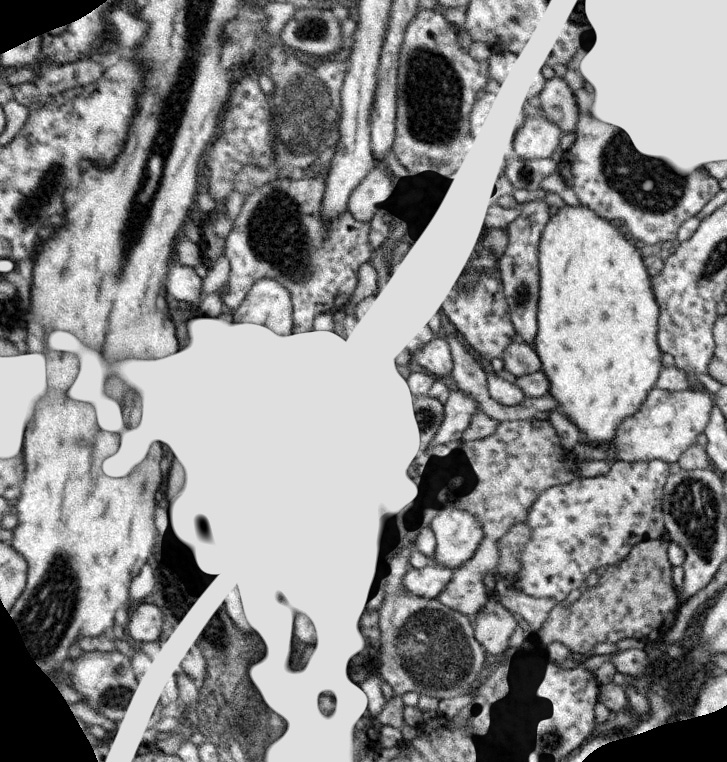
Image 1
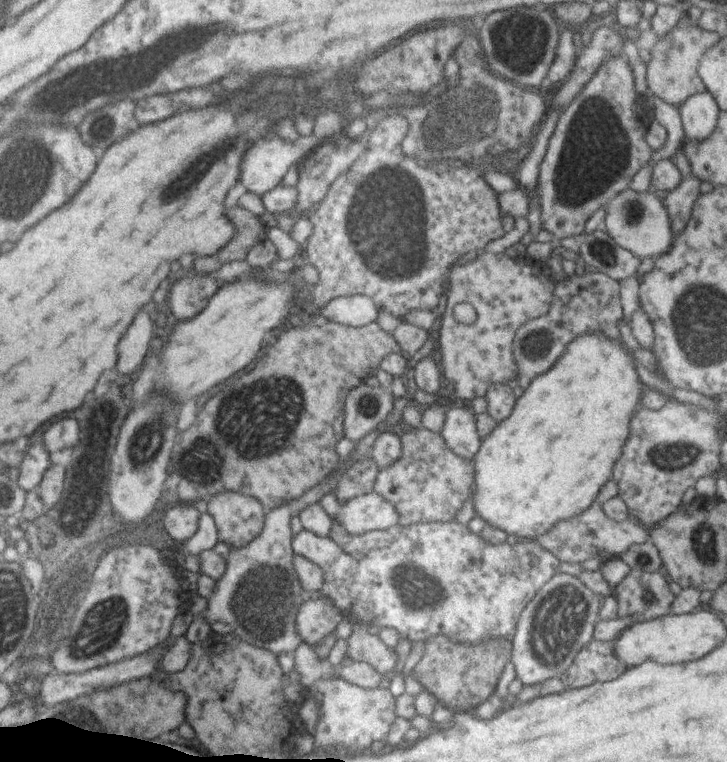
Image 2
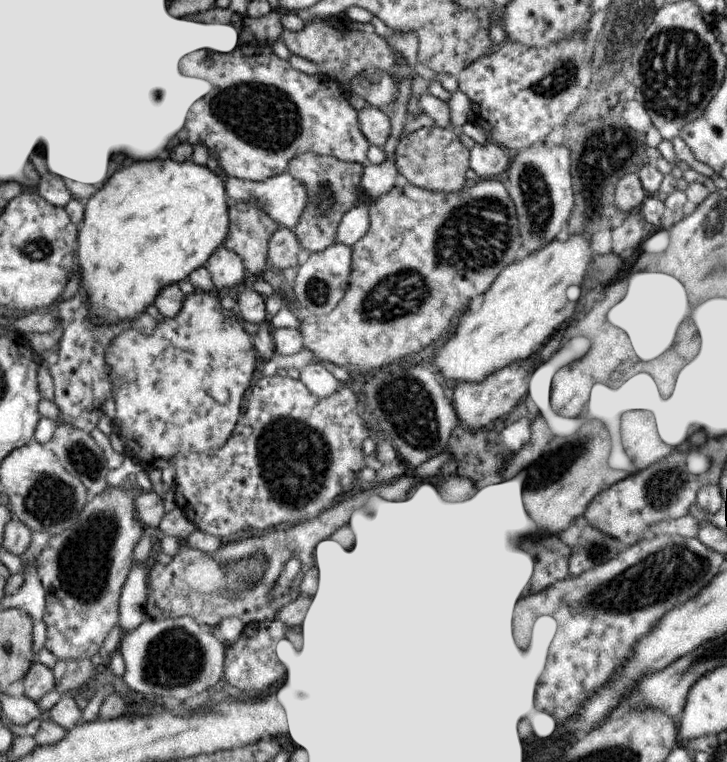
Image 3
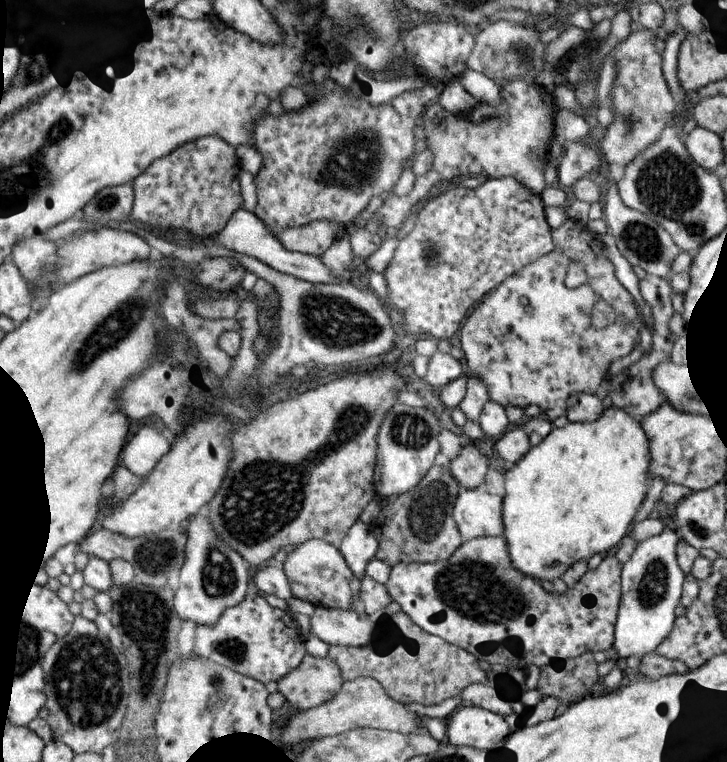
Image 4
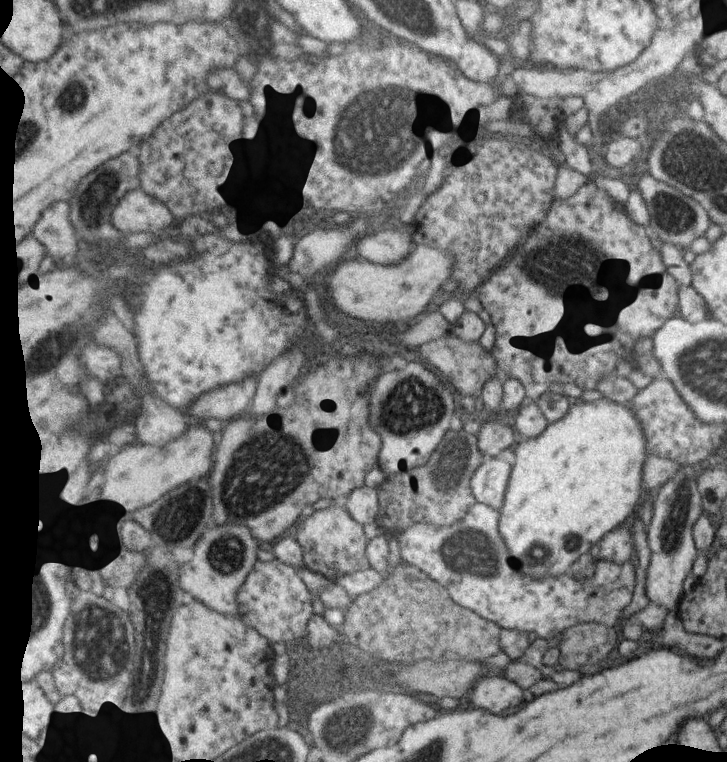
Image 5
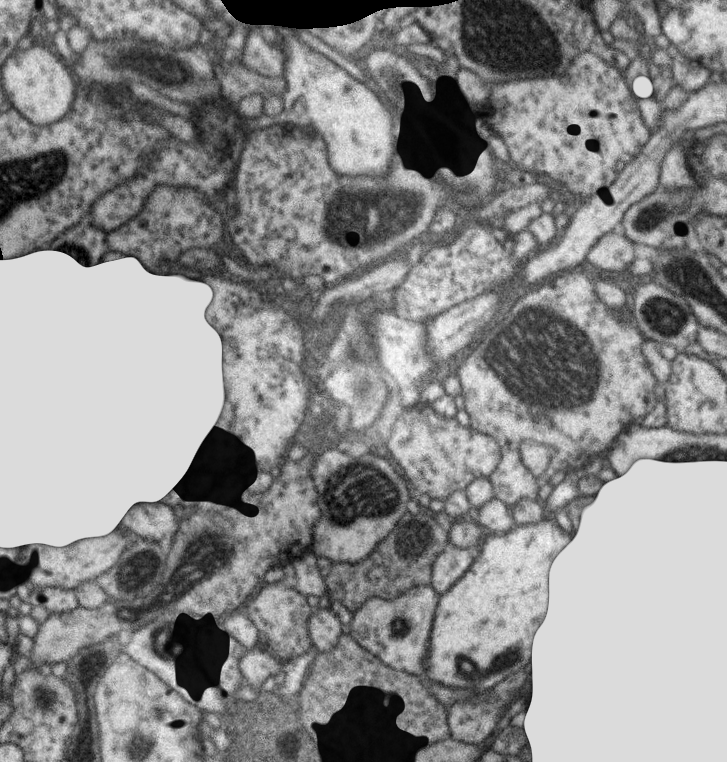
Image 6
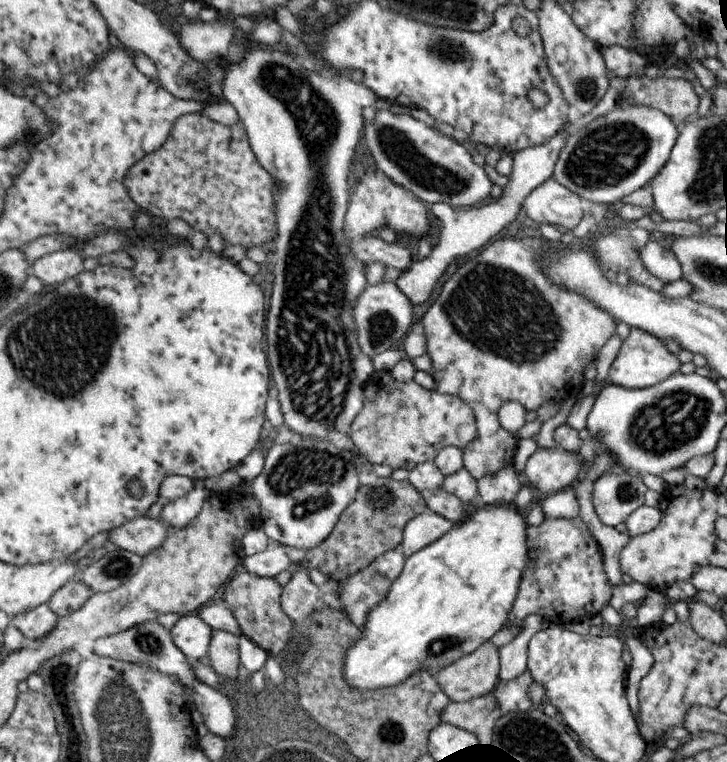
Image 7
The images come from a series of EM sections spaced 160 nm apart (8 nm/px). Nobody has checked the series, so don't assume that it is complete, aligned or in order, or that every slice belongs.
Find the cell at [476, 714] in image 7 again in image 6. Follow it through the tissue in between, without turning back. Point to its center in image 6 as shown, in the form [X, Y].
[446, 753]

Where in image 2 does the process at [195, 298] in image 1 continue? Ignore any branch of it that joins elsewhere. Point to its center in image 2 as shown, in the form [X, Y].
[266, 162]

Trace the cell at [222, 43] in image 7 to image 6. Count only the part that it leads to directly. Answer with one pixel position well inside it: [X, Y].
[257, 55]

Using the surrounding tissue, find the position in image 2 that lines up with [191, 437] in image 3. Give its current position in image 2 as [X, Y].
[496, 267]

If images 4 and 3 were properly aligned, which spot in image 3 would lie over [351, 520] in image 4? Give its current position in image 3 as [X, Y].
[394, 204]

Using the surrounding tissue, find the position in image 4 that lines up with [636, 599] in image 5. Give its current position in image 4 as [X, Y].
[627, 629]

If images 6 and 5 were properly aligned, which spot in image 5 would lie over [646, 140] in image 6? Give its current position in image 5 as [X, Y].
[657, 38]

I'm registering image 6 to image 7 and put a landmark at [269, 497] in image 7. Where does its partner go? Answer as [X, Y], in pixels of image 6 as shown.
[304, 517]

